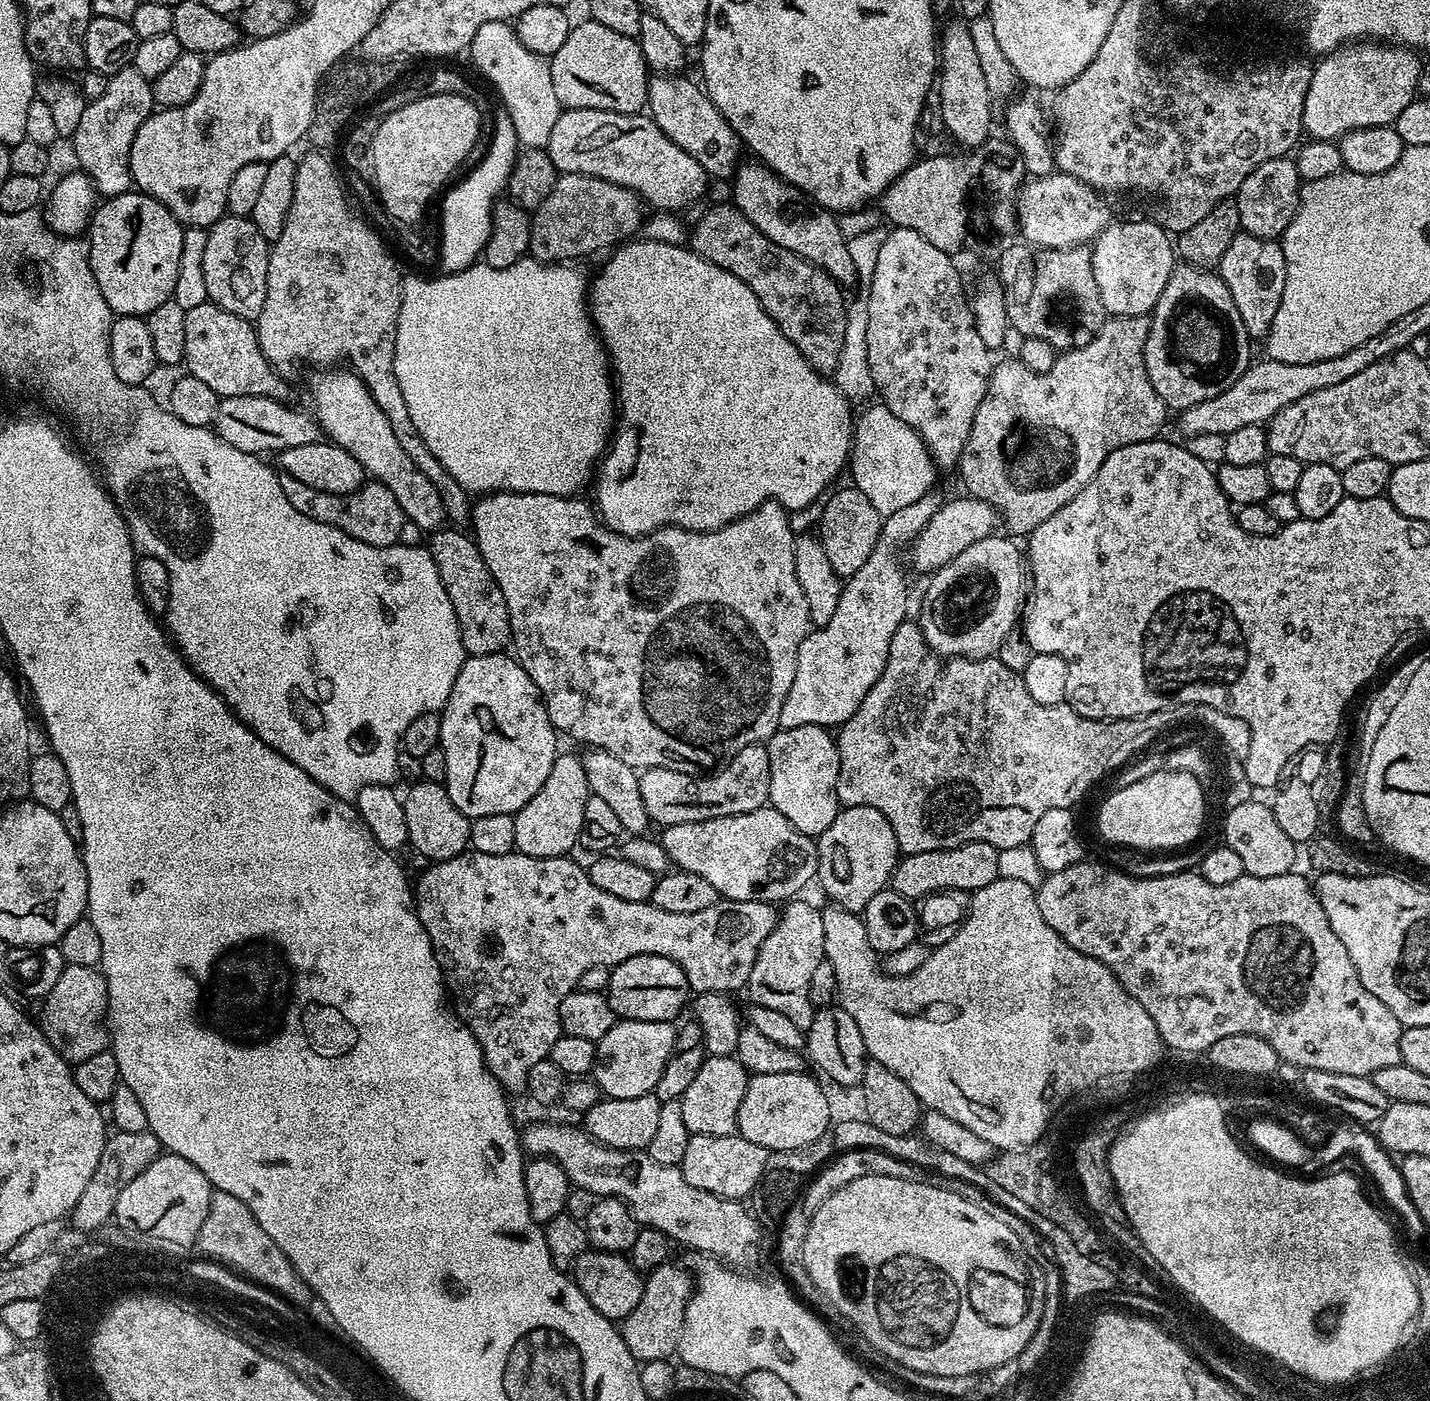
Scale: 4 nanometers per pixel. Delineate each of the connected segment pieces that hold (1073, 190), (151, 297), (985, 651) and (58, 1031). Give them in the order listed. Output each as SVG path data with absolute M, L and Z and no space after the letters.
M1052 170L1049 176L1040 176L1037 180L1029 179L1020 186L1020 196L1016 199L1016 218L1018 232L1027 243L1037 248L1079 248L1095 241L1103 228L1113 223L1112 208L1105 197L1096 189L1086 186L1078 178L1059 170Z
M139 190L107 197L93 211L86 229L88 261L94 274L94 282L98 282L98 290L102 290L102 298L106 298L106 306L110 306L112 313L116 316L146 318L156 307L162 306L162 302L172 299L174 282L178 282L178 258L182 258L184 230L185 225L174 218L169 208Z
M993 534L966 546L958 558L931 573L924 601L920 604L918 623L926 642L933 652L945 657L965 656L968 660L981 660L984 656L996 656L1002 646L1002 638L1014 631L1022 612L1020 587L1025 587L1026 572L1022 567L1022 552L1016 549L1017 541L1007 535Z
M67 965L54 982L54 990L43 997L44 1009L38 1015L38 1023L44 1037L54 1046L63 1060L78 1065L86 1058L105 1051L110 1044L108 1031L108 987L103 971L99 967Z

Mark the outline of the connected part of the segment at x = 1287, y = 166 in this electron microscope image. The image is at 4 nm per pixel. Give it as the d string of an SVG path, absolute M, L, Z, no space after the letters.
M1279 156L1270 158L1270 162L1262 162L1262 166L1254 166L1254 170L1246 174L1234 197L1241 218L1241 229L1249 232L1251 236L1279 241L1298 210L1301 187L1302 181L1295 159Z

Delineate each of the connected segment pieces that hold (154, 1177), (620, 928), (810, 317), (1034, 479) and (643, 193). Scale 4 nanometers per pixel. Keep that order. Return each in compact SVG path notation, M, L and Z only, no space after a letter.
M161 1154L157 1160L150 1162L150 1166L146 1166L146 1170L142 1170L142 1174L138 1174L138 1178L127 1184L122 1194L118 1194L118 1221L120 1224L128 1224L128 1228L148 1228L152 1236L168 1236L168 1240L177 1240L180 1243L183 1240L192 1240L192 1236L200 1234L202 1224L206 1222L213 1191L212 1183L206 1178L206 1174L202 1174L202 1170L198 1170L198 1166L194 1166L194 1162L181 1156Z
M466 850L449 860L438 860L427 865L428 869L420 876L420 881L414 884L414 903L416 913L434 946L434 954L438 958L440 968L444 971L444 982L457 1014L465 1026L474 1034L478 1046L482 1046L482 1054L486 1058L486 1066L498 1078L505 1093L527 1093L530 1070L538 1066L538 1062L548 1059L554 1042L562 1035L560 1031L560 1007L562 998L570 994L579 985L582 974L590 970L590 966L606 966L613 969L616 965L626 962L626 958L635 956L661 956L670 958L686 974L689 989L693 993L726 992L736 994L743 989L750 978L750 970L754 970L754 962L760 953L760 947L774 930L777 909L767 900L726 900L709 906L707 910L698 910L698 914L670 914L670 910L658 910L651 902L626 902L622 898L614 898L614 894L606 894L606 890L598 890L594 882L590 882L585 865L575 864L568 856L554 858L534 858L513 850L510 854L482 854Z
M731 202L716 204L701 214L700 221L691 225L690 247L702 258L714 262L714 266L722 266L722 270L734 274L734 278L742 278L754 290L754 298L762 302L762 310L798 346L815 372L835 373L838 354L842 354L842 338L846 338L848 309L840 293L841 285L833 276L806 258L778 246L778 242L770 242Z
M1113 316L1105 319L1102 330L1086 346L1081 348L1070 348L1061 351L1056 357L1054 366L1048 372L1035 372L1025 366L1019 358L1004 360L995 365L992 370L992 376L988 380L988 389L982 398L982 406L978 406L978 414L974 414L974 426L970 426L970 438L966 438L966 446L960 455L958 473L964 479L963 491L969 496L978 498L990 506L1000 515L1000 523L1013 537L1024 538L1033 532L1050 514L1058 514L1074 494L1081 492L1098 474L1098 466L1106 462L1106 458L1114 450L1122 446L1134 446L1134 442L1146 442L1147 440L1157 439L1164 428L1164 419L1170 415L1170 409L1167 404L1158 398L1158 390L1150 386L1150 378L1146 374L1146 362L1144 361L1144 351L1146 350L1146 338L1150 334L1150 319L1148 316Z
M570 108L561 111L546 149L557 173L581 172L628 188L645 205L679 213L708 188L710 177L682 146L670 142L647 114L618 114L606 110Z

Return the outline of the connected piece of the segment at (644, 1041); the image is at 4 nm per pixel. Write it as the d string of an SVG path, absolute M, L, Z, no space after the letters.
M621 1019L601 1040L596 1041L596 1065L592 1067L591 1079L595 1080L597 1088L607 1098L638 1098L655 1093L658 1078L662 1078L662 1070L666 1070L670 1050L674 1050L676 1030L677 1025L667 1020L642 1022Z

